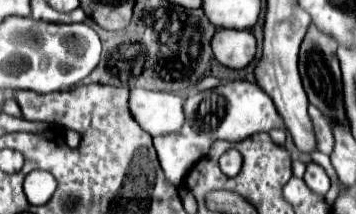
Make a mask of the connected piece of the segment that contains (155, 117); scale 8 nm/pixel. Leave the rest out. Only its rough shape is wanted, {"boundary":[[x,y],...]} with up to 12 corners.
{"boundary":[[130,89],[130,113],[152,137],[178,131],[184,99]]}

